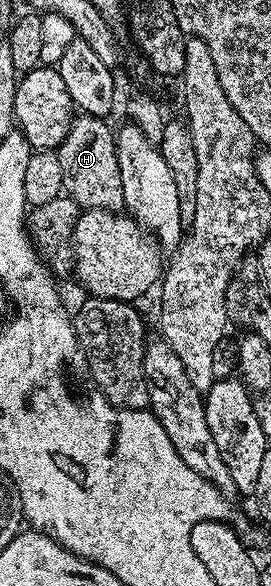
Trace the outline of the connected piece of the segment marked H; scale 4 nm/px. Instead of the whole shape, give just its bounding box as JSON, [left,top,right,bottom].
[57,115,124,212]

